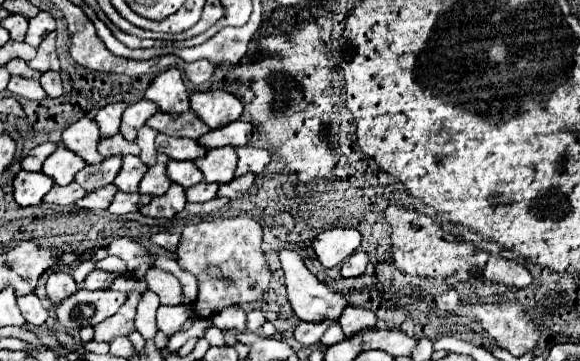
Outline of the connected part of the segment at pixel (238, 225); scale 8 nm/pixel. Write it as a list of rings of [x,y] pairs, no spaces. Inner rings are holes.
[[[229,217],[187,225],[177,245],[177,257],[181,269],[197,277],[199,295],[193,303],[197,317],[213,317],[225,307],[257,301],[267,293],[271,285],[271,271],[261,249],[261,225],[251,217]],[[211,265],[219,267],[223,271],[223,277],[231,279],[233,283],[225,285],[221,279],[211,277]]]

